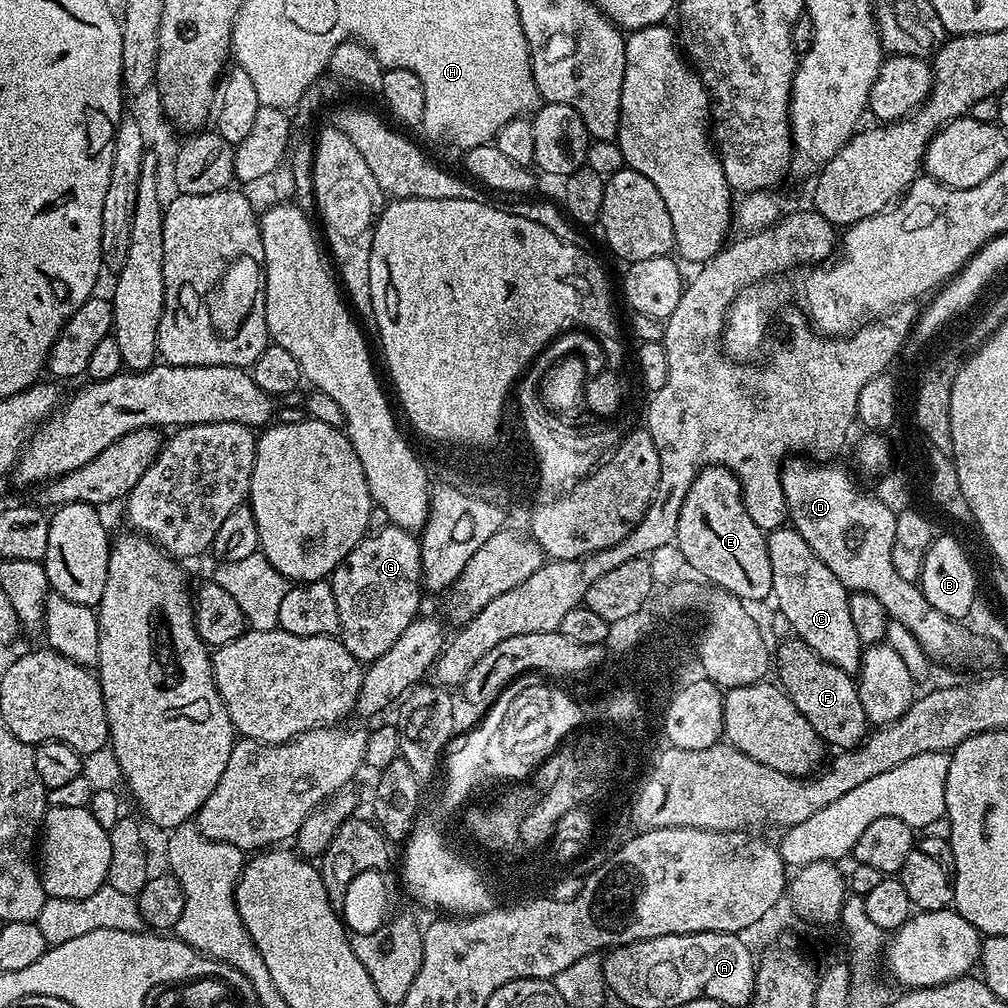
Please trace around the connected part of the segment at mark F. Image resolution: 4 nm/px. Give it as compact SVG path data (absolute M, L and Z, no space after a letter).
M799 638L784 640L780 649L775 649L774 664L780 667L779 687L798 706L798 710L814 726L814 730L820 735L825 745L836 750L847 750L861 744L869 735L870 725L866 718L866 710L862 708L862 698L858 698L856 680L853 673L846 670L838 670L830 662L818 658L806 642Z

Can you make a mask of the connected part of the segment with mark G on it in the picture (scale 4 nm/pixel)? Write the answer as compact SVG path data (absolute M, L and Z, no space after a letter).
M387 527L365 535L330 577L334 602L338 602L338 639L359 662L371 662L386 654L419 613L423 570L420 541L409 529Z

